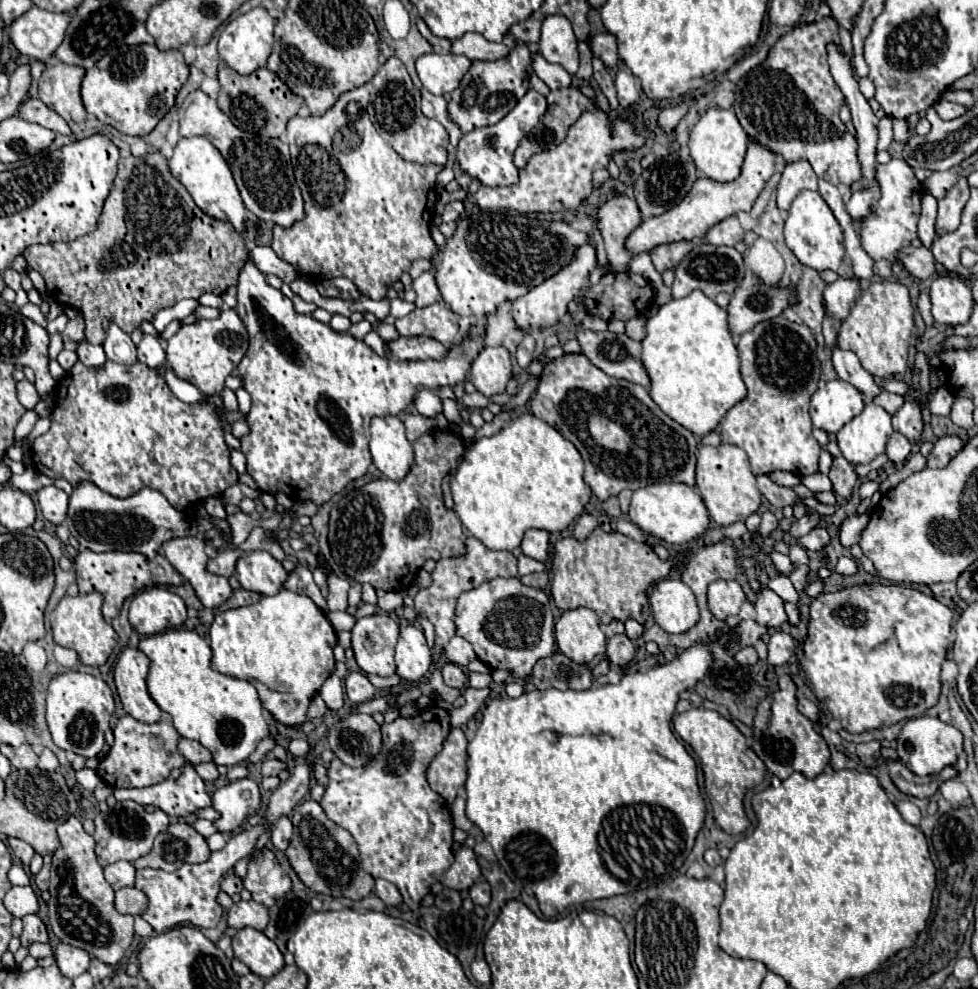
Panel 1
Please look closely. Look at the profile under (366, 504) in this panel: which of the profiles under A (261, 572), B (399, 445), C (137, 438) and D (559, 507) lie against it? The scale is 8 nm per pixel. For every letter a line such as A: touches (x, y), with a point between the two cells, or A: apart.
A: apart
B: touches (406, 473)
C: apart
D: touches (460, 520)

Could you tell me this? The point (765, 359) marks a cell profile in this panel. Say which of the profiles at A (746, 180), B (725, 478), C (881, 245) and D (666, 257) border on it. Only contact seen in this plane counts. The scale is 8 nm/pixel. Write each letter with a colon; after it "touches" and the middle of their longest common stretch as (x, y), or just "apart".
A: apart
B: touches (745, 453)
C: apart
D: apart

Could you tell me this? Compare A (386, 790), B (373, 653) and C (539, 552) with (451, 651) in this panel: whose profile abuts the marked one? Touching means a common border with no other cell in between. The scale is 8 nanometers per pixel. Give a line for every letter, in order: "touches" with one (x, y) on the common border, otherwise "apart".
A: apart
B: apart
C: apart

